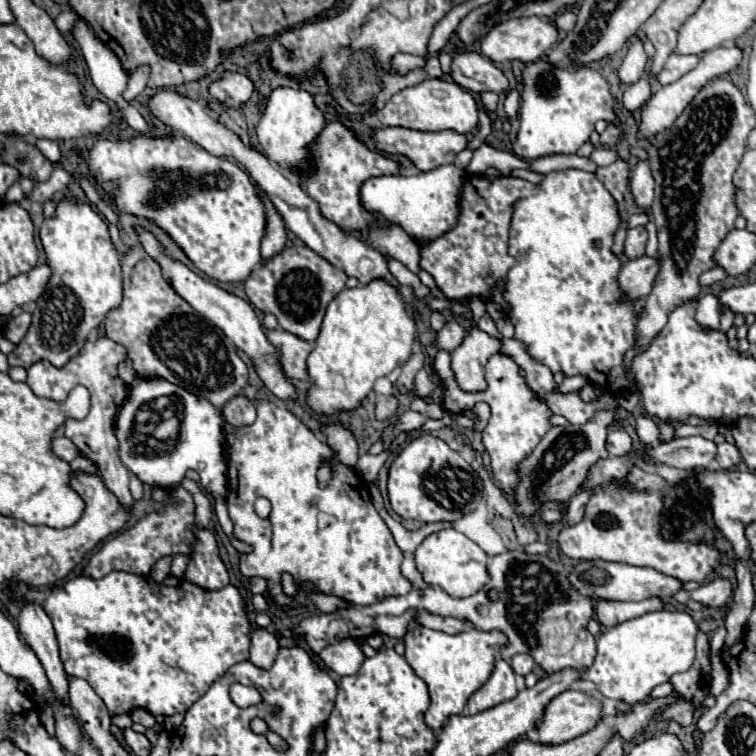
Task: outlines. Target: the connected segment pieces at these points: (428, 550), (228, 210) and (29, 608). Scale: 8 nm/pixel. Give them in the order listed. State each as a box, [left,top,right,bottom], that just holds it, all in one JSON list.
[[415,527,489,597],[87,137,265,283],[17,603,67,703]]

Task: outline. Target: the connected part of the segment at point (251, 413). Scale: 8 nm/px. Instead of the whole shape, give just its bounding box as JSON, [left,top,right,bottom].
[223,397,255,427]

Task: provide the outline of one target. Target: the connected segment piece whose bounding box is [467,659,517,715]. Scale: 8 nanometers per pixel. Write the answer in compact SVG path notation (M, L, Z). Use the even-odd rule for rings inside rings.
M499 659L489 681L469 697L467 709L469 709L471 715L475 715L475 713L491 709L491 707L495 707L503 701L513 699L515 695L517 695L515 673L503 659Z

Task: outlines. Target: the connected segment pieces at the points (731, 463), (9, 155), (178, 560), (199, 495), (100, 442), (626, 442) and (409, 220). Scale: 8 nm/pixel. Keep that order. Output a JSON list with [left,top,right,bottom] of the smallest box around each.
[[717,443,743,469],[3,139,51,181],[171,555,189,577],[181,479,213,529],[27,337,133,505],[609,429,631,457],[361,164,466,243]]

